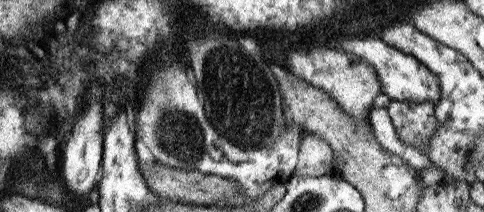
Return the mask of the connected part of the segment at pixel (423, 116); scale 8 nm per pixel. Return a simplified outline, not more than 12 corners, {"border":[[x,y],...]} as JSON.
{"border":[[391,100],[400,141],[426,154],[435,103]]}

